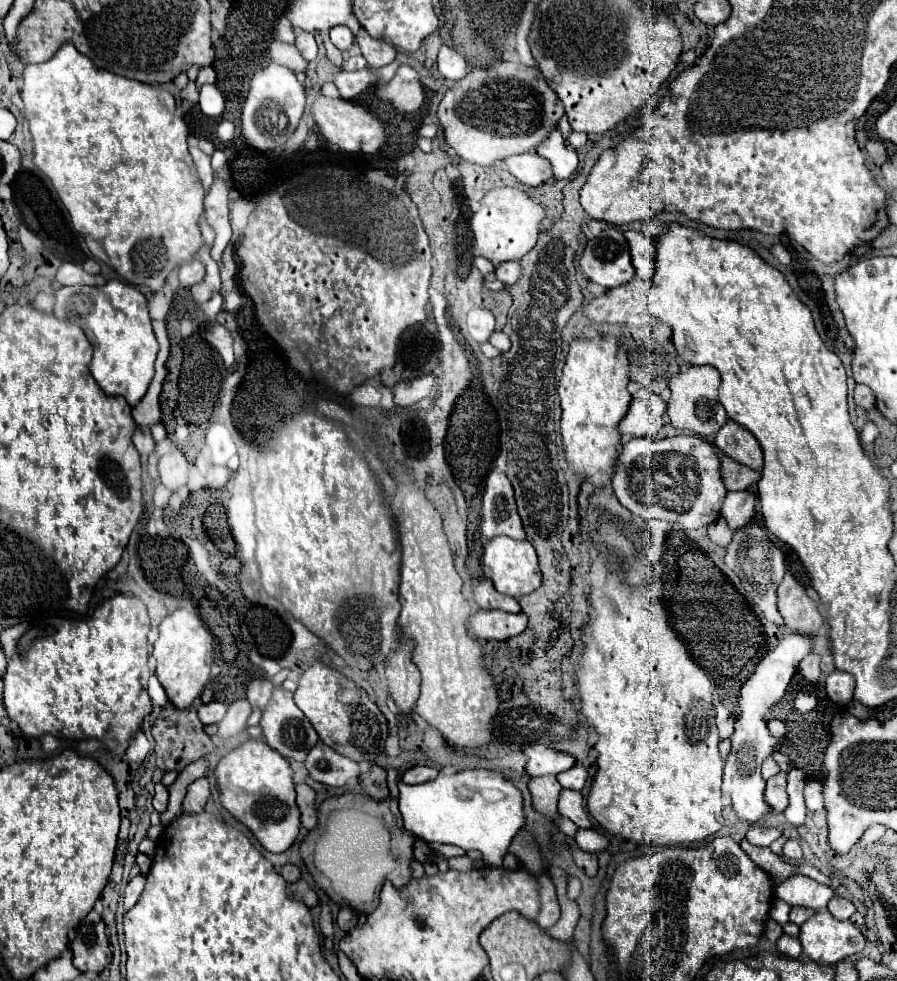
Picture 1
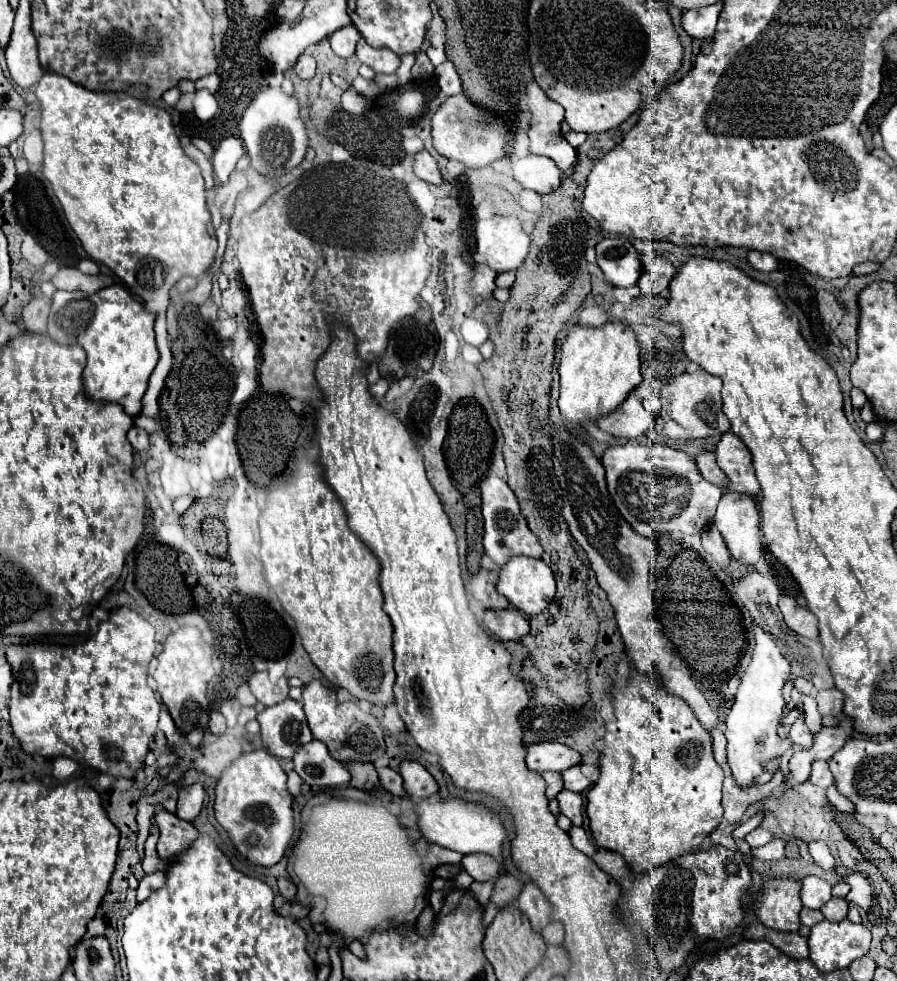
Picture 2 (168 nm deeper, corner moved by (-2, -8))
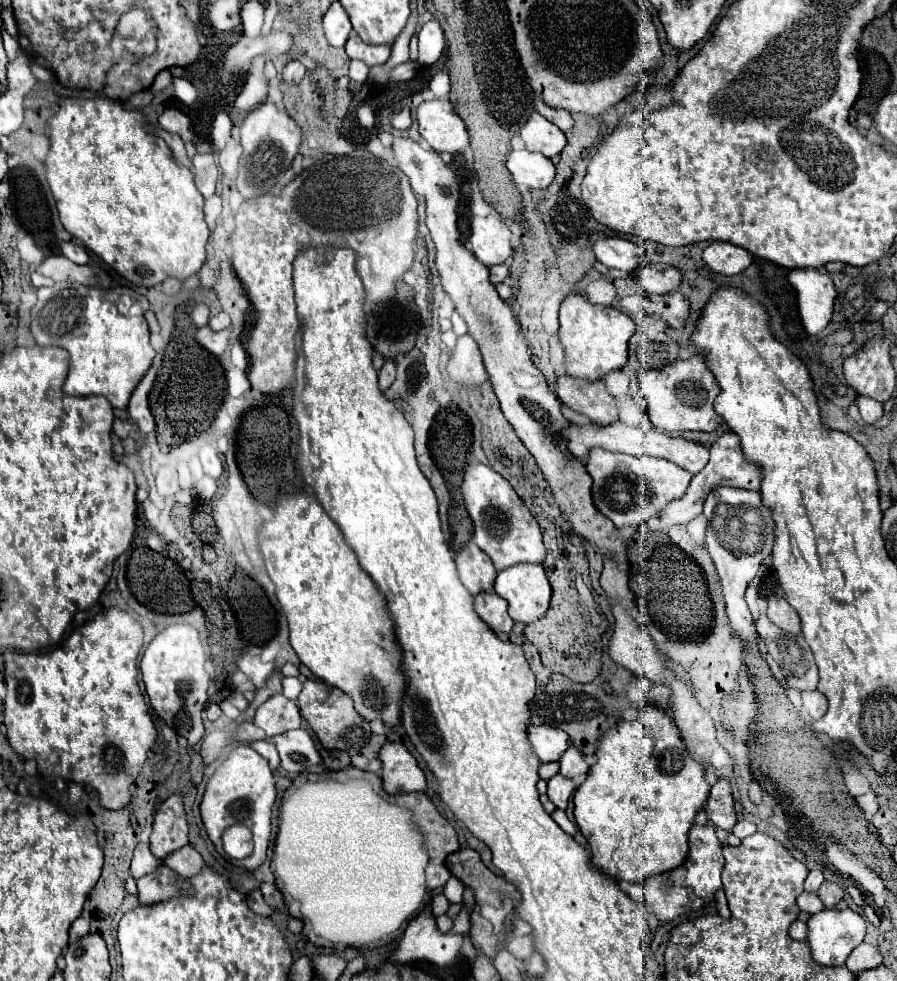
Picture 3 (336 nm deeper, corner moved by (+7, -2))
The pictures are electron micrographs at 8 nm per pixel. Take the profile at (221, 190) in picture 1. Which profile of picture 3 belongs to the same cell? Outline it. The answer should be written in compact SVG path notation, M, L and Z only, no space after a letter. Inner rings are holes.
M229 139L229 143L227 143L227 147L221 151L221 155L219 155L219 165L221 165L221 169L223 169L223 173L225 175L233 175L233 173L237 173L237 161L239 161L239 157L241 157L241 145L239 145L239 141L237 139Z

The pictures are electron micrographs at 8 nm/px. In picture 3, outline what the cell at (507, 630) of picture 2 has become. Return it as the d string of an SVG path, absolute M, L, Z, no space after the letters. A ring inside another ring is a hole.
M477 593L475 613L497 633L509 633L513 627L513 619L507 613L507 601L495 593Z

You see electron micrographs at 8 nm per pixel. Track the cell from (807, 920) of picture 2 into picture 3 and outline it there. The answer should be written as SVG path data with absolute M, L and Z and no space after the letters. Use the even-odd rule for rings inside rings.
M801 893L799 899L797 899L797 905L801 911L807 911L807 913L819 913L821 909L825 909L823 901L819 901L819 895L817 893Z

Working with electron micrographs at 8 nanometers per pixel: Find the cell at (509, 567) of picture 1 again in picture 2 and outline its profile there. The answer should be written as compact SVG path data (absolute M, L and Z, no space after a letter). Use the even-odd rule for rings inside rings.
M518 555L500 567L496 589L520 611L536 615L554 599L556 581L552 569L542 559Z

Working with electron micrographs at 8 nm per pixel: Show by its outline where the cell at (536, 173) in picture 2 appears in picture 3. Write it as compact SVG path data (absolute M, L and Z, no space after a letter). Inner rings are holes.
M513 149L509 153L507 169L517 185L525 185L529 189L545 189L555 177L555 165L551 159L525 149Z

